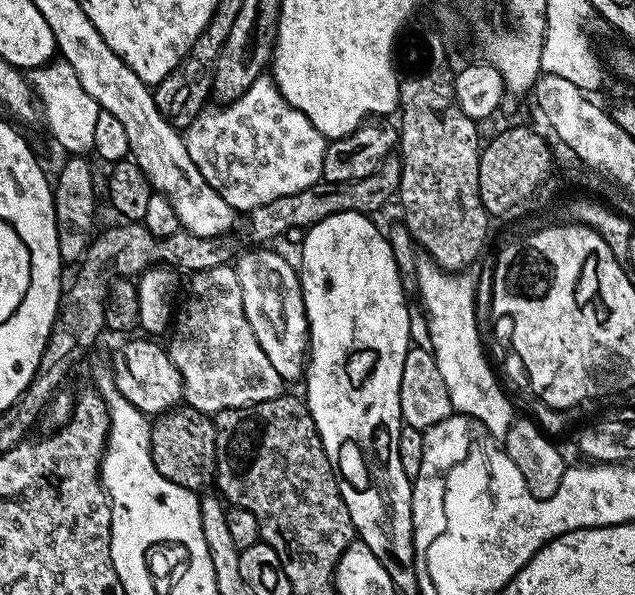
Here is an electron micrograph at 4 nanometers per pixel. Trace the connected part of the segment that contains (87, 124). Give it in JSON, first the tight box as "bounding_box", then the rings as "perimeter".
{"bounding_box":[28,58,99,154],"perimeter":[[[55,58],[41,68],[29,69],[28,79],[34,85],[34,94],[38,98],[41,115],[46,116],[46,124],[50,127],[49,135],[64,146],[67,153],[86,154],[93,149],[96,138],[96,118],[99,114],[99,106],[80,86],[80,78],[76,78],[76,70],[68,66],[68,62],[61,58]]]}

